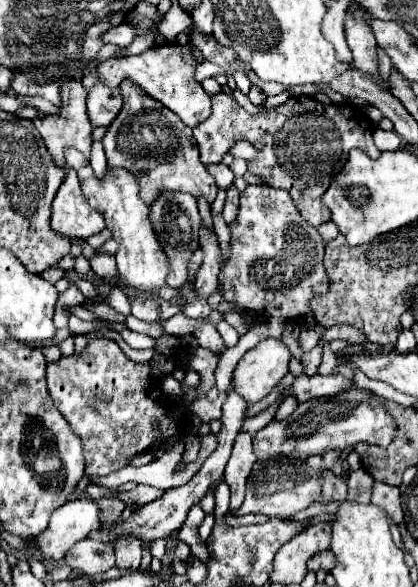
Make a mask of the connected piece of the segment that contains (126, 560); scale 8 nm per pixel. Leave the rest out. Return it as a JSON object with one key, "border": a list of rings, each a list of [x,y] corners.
{"border":[[[120,539],[116,543],[116,567],[120,571],[138,571],[142,559],[142,547],[136,539]]]}

